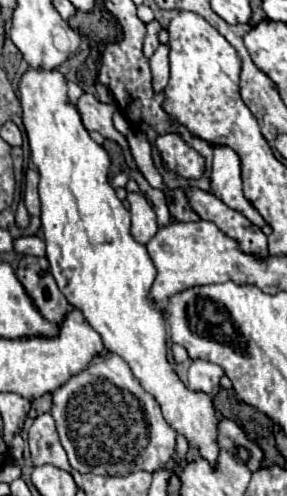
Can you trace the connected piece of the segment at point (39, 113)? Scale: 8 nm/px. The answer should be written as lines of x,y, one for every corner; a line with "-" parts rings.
28,70
20,80
20,102
24,110
24,128
30,142
32,162
40,172
40,202
42,202
42,232
46,245
46,258
56,278
60,292
66,300
78,308
86,322
100,334
102,344
108,352
118,354
140,380
142,388
154,396
162,408
166,422
182,434
202,458
216,466
218,460
218,410
214,400
206,392
190,390
168,362
166,344
166,318
156,302
148,298
156,278
154,262
144,244
136,242
130,234
130,212
118,200
114,188
108,182
110,156
96,144
80,122
76,106
66,100
66,80
58,70
42,72

